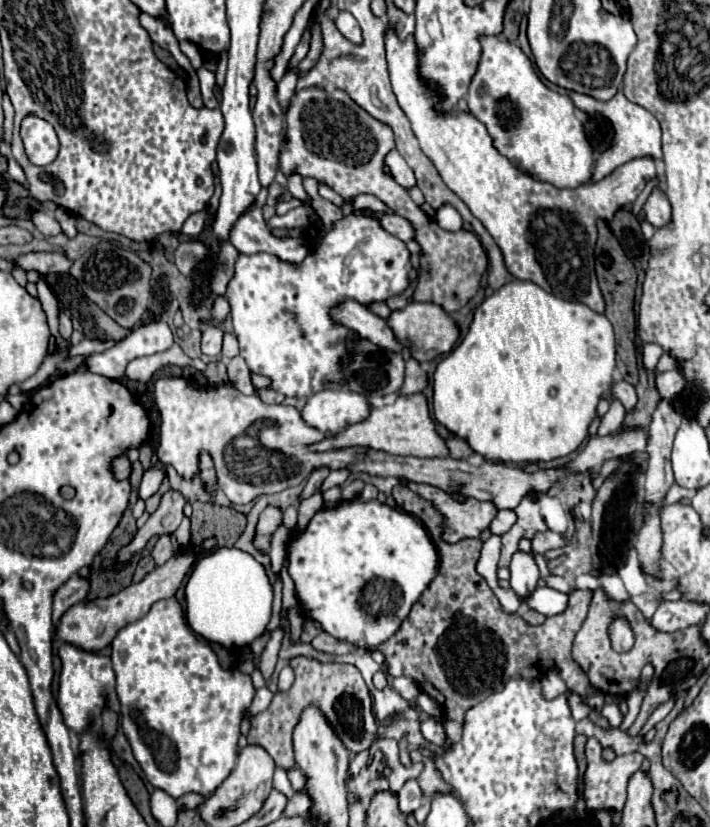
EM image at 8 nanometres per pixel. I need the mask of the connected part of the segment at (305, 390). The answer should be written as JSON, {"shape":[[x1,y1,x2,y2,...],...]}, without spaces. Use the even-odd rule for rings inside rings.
{"shape":[[353,212,333,222,331,230,325,232,321,242,317,246,311,246,305,262,297,266,281,262,275,254,239,254,225,298,229,300,233,332,239,340,241,356,245,358,249,370,267,376,271,380,271,390,291,398,307,398,323,390,325,384,339,384,345,378,343,368,351,362,345,340,359,336,353,334,353,330,349,330,347,326,335,322,331,310,345,300,355,300,363,306,369,306,371,302,385,302,387,298,401,294,411,284,411,268,411,254,405,242,401,242,387,230,381,230,379,218,367,212]]}

